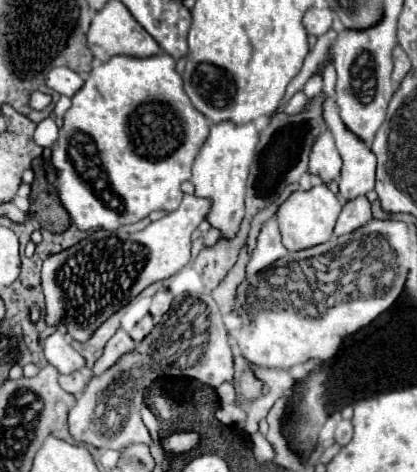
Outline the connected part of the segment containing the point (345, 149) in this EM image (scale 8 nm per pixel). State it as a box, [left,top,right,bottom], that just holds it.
[323,61,377,201]

